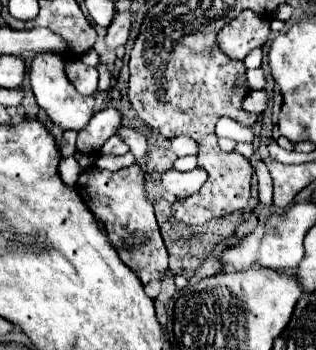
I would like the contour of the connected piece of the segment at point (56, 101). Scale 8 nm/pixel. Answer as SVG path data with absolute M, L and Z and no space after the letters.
M43 54L37 56L31 64L29 76L31 76L31 88L37 100L37 106L43 108L49 116L49 120L53 124L57 124L61 130L83 130L87 126L87 122L93 116L93 106L95 106L95 98L93 96L83 96L75 90L75 86L67 80L65 70L63 70L63 58L61 56L53 56L53 54Z

